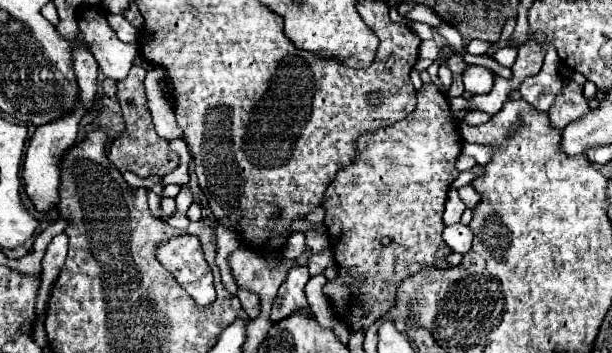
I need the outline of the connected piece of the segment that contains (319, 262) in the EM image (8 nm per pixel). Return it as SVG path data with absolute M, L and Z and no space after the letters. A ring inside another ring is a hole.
M325 248L323 252L317 252L317 254L309 254L307 268L309 268L311 276L321 274L329 266L335 266L335 258L333 258L333 252L329 248Z

